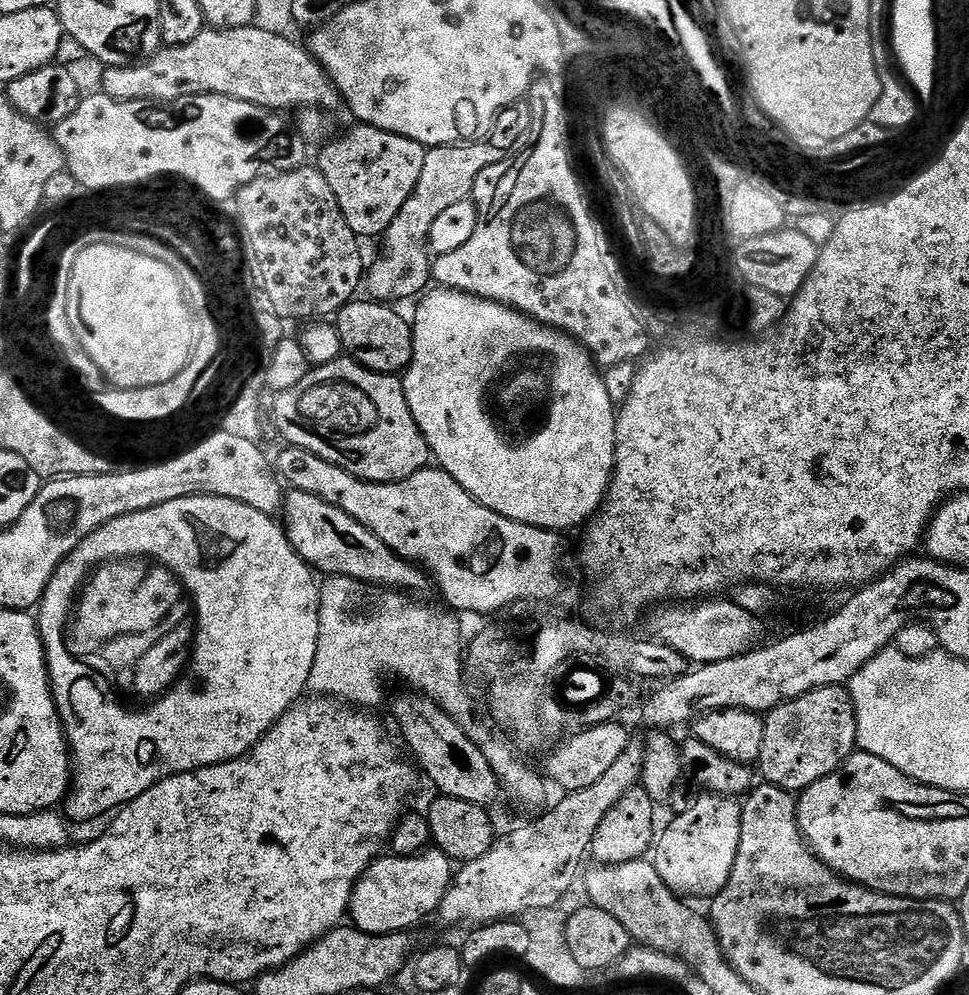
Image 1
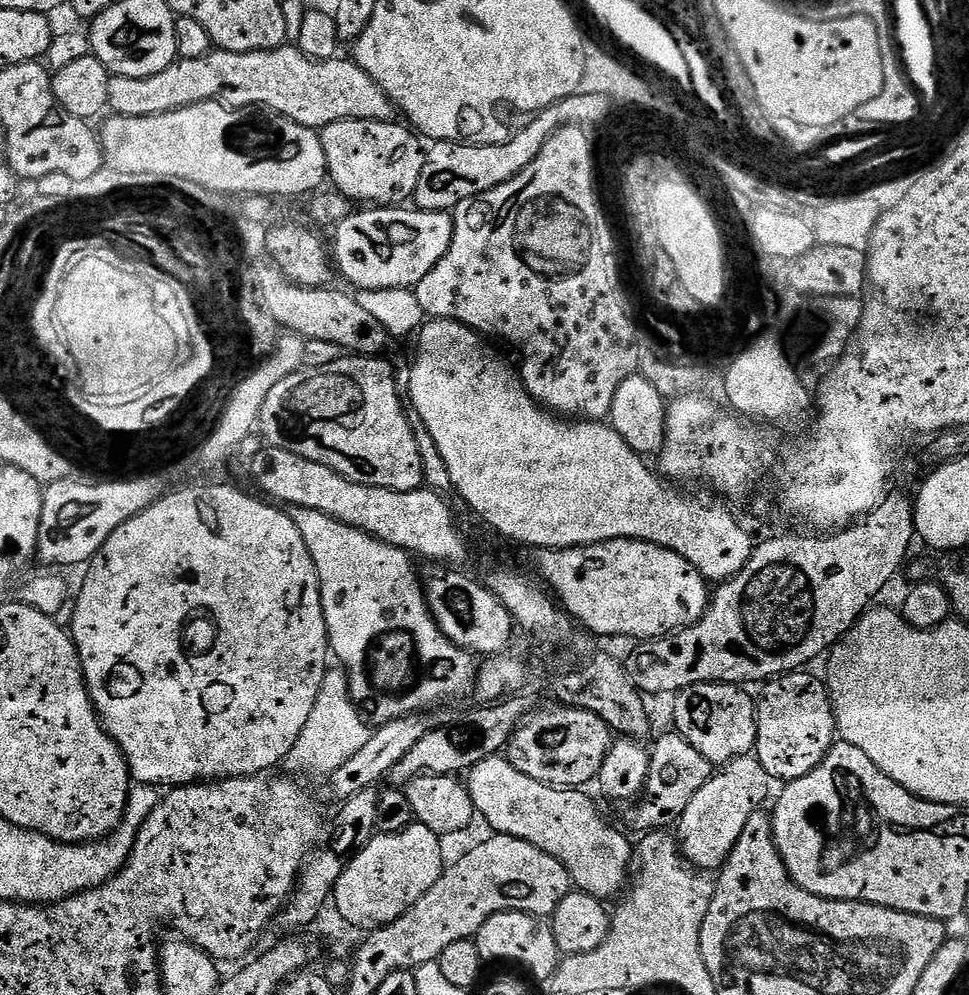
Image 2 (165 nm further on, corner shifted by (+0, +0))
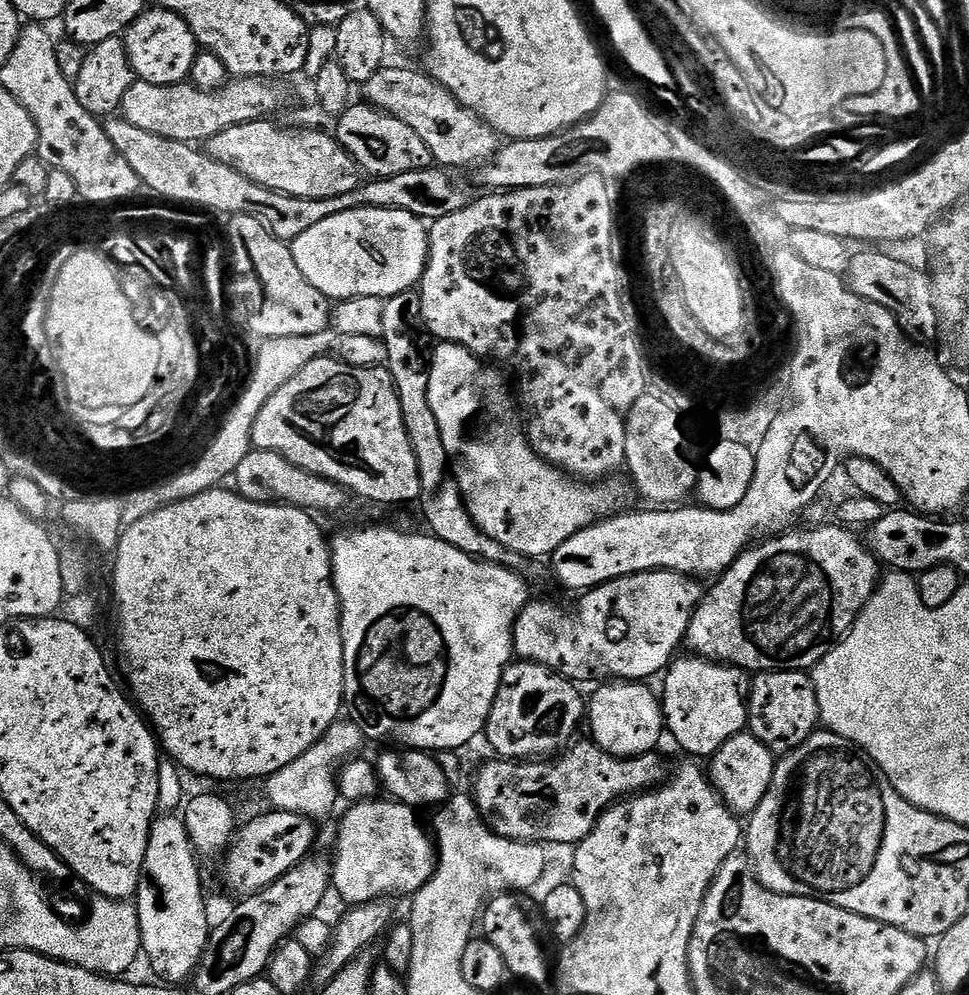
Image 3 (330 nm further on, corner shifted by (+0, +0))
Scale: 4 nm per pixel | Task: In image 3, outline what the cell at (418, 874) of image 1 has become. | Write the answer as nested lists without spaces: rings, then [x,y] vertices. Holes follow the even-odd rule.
[[[391,798],[361,800],[340,820],[340,833],[336,836],[336,856],[332,860],[332,888],[345,900],[345,905],[355,906],[385,898],[405,896],[411,898],[430,882],[436,873],[438,849],[433,837],[420,825],[417,809]]]

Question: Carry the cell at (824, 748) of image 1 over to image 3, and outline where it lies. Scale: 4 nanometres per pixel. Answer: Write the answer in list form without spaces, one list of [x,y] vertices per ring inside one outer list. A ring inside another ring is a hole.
[[[807,671],[761,672],[751,681],[747,731],[771,752],[787,754],[794,751],[817,731],[819,724],[818,694]]]

